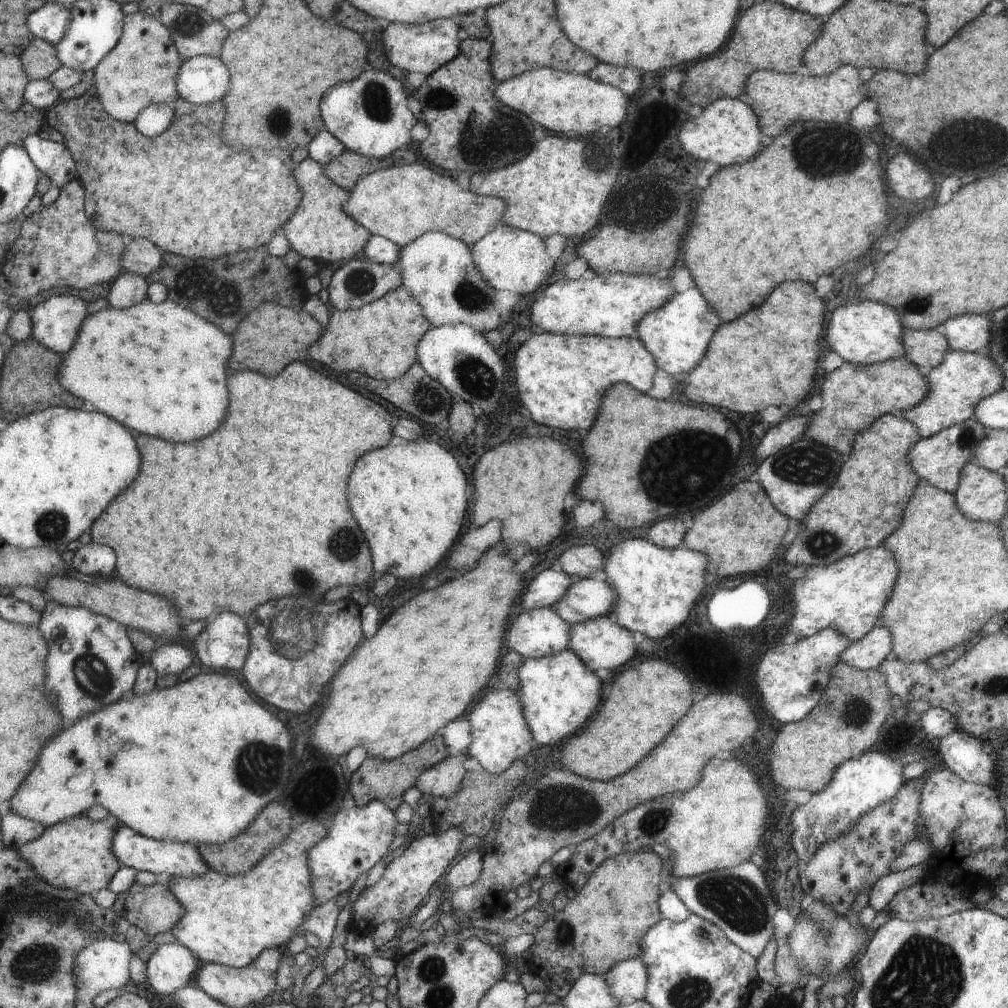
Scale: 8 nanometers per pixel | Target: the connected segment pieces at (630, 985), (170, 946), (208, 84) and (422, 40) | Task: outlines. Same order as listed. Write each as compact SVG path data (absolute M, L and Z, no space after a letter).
M639 957L617 962L608 969L603 978L608 983L611 994L619 1000L638 1000L645 995L645 968Z
M179 943L157 944L146 962L147 980L161 995L173 994L189 984L197 970L197 960L187 947Z
M190 57L184 60L176 75L177 95L197 105L221 101L228 93L230 77L219 57Z
M454 18L434 19L422 24L388 23L381 32L381 41L387 61L406 73L424 74L426 77L438 70L445 62L452 61L460 53L462 33Z

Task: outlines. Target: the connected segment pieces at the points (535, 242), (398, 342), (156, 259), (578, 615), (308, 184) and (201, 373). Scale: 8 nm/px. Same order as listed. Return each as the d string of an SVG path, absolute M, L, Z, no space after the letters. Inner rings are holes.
M497 224L484 238L471 244L469 254L489 287L519 296L533 292L541 284L543 270L551 268L554 262L544 250L544 240L539 236L502 224Z
M401 286L368 305L346 310L329 307L328 312L328 322L321 337L308 347L309 358L337 372L355 370L379 381L400 378L401 374L408 373L416 362L416 346L433 328L425 319L420 304L412 298L409 290Z
M129 238L127 248L121 256L121 266L124 272L141 275L151 279L151 275L163 267L161 255L163 252L145 238Z
M578 578L560 601L551 606L564 622L584 622L587 618L608 615L616 602L616 591L608 583L591 578Z
M308 157L297 162L292 174L303 192L303 200L296 207L292 217L280 227L289 248L303 258L319 262L333 263L359 257L371 235L363 226L345 214L343 205L349 199L349 191L342 190L333 183L324 173L323 166Z
M145 300L131 308L107 307L89 314L73 350L64 356L57 378L65 390L93 402L101 412L131 430L171 442L191 442L211 434L225 418L229 402L225 364L231 348L233 342L227 334L191 310L183 310L169 300L159 304Z

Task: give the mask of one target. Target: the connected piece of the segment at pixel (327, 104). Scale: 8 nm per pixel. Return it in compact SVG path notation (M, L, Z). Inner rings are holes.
M367 68L355 80L339 82L329 94L325 94L320 112L324 129L339 140L344 149L374 158L389 157L410 142L407 132L415 124L415 116L405 106L405 89L401 86L399 90L399 80L388 73Z

